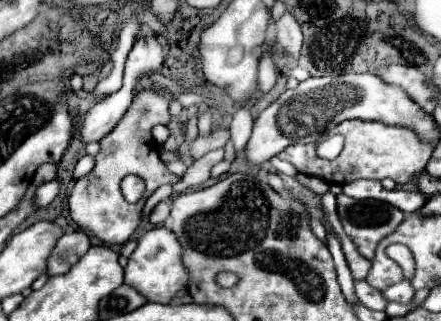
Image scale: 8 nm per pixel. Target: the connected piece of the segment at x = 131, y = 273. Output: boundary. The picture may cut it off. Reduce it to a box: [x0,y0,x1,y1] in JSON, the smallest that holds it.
[125,227,189,303]

